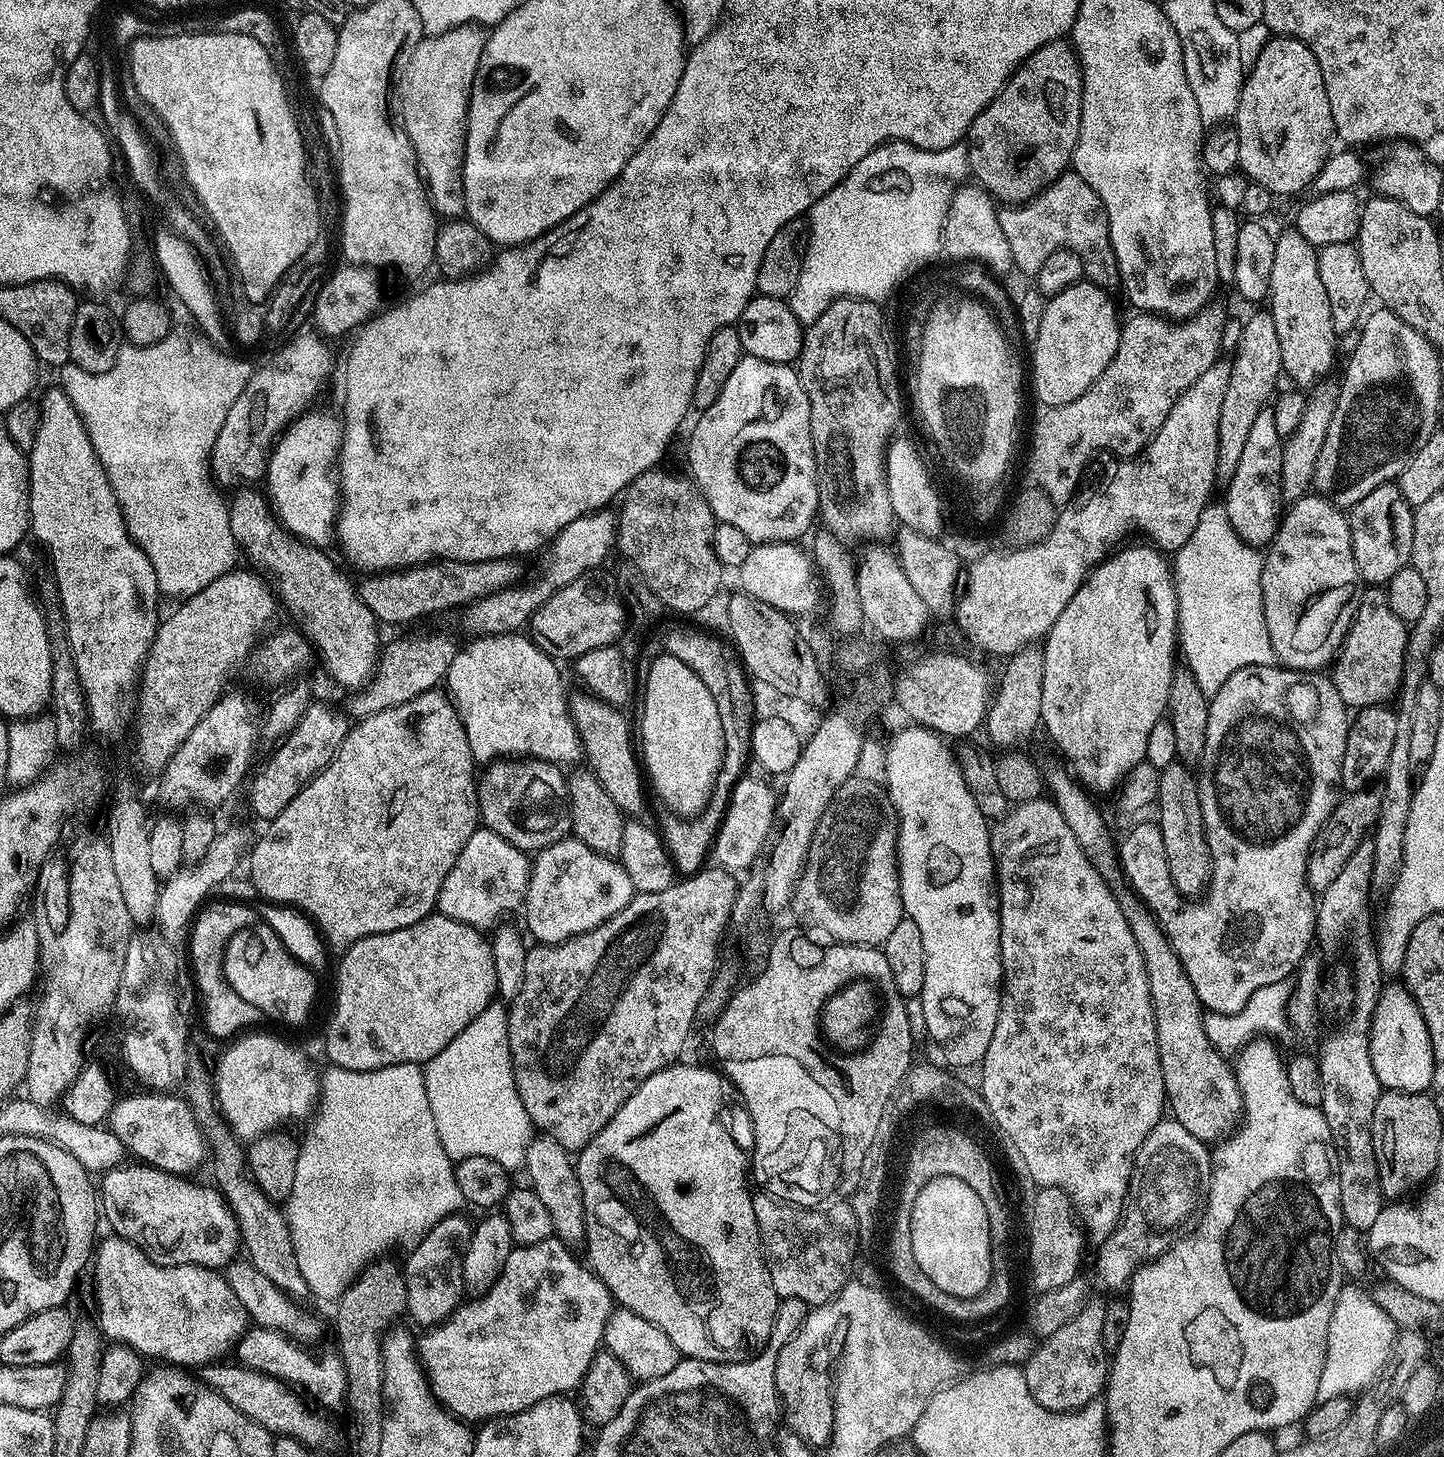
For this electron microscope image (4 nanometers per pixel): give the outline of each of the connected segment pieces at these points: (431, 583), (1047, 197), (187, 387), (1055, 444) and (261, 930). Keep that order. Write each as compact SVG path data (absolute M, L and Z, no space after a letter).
M437 558L423 564L413 564L391 570L376 570L358 584L362 602L370 606L381 625L408 624L419 616L448 612L459 604L470 606L475 600L486 598L517 583L517 561L502 560L445 560Z
M1071 170L1064 172L1034 198L1022 204L1001 207L996 217L1002 226L1002 234L1006 234L1006 242L1010 242L1012 267L1017 273L1020 271L1028 278L1035 278L1048 255L1059 248L1069 248L1082 258L1085 277L1091 283L1109 290L1119 285L1120 271L1110 242L1102 198L1090 190L1078 173Z
M173 326L170 334L166 334L166 338L162 338L162 342L154 342L154 346L139 348L128 344L121 347L114 366L110 366L110 370L105 372L87 372L71 362L65 364L58 372L59 387L64 389L70 402L74 402L74 410L78 410L78 414L90 434L90 442L106 470L108 481L116 495L116 501L120 503L128 532L132 535L134 543L144 551L146 558L150 558L150 562L154 566L154 574L158 578L158 586L165 597L187 598L198 594L198 590L210 586L210 582L214 582L214 578L233 571L237 567L238 545L234 538L234 530L230 530L229 507L216 497L217 489L210 477L210 461L214 438L218 438L218 430L222 430L222 422L226 422L226 413L230 411L230 406L234 406L234 402L238 402L238 394L242 394L242 390L246 390L246 382L250 382L254 368L246 361L235 360L234 357L227 356L227 354L227 351L217 348L211 341L205 339L199 331L191 332L188 328Z
M1209 306L1200 313L1199 316L1183 322L1169 322L1161 316L1151 314L1132 314L1132 316L1123 321L1120 330L1120 341L1118 342L1118 350L1114 354L1114 358L1110 362L1110 366L1106 366L1106 370L1102 370L1102 374L1098 374L1098 378L1090 386L1090 390L1086 390L1086 394L1082 394L1082 398L1074 398L1074 402L1066 402L1062 406L1054 406L1053 408L1044 408L1041 416L1037 418L1036 425L1032 428L1032 453L1028 456L1028 464L1032 467L1032 476L1035 483L1040 487L1048 497L1057 506L1063 506L1073 499L1072 495L1076 492L1076 487L1080 484L1080 475L1084 472L1084 467L1088 464L1088 459L1092 456L1095 448L1116 448L1117 457L1127 458L1141 452L1142 449L1152 439L1154 434L1158 434L1158 430L1162 426L1162 422L1166 422L1166 414L1170 414L1170 410L1174 410L1174 402L1178 402L1178 398L1188 387L1194 382L1198 382L1198 378L1206 370L1210 370L1212 364L1217 363L1218 356L1216 354L1221 351L1220 338L1224 329L1226 319L1225 313L1222 314L1216 309L1216 306Z
M253 922L239 928L224 950L224 977L228 985L250 1006L258 1006L269 1021L300 1024L312 1012L316 1000L317 977L304 964L291 956L282 940L263 922Z

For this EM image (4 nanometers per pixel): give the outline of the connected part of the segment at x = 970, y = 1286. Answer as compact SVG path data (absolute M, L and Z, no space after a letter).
M936 1177L928 1181L914 1202L908 1234L922 1274L939 1290L966 1300L988 1288L994 1259L989 1219L978 1194L960 1178Z

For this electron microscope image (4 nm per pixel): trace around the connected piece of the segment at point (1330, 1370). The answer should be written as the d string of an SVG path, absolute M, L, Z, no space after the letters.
M1341 1287L1334 1302L1334 1314L1330 1318L1326 1366L1322 1366L1322 1382L1318 1382L1320 1400L1348 1398L1363 1392L1365 1388L1371 1388L1392 1356L1392 1349L1397 1347L1396 1334L1396 1324L1377 1306L1367 1291Z

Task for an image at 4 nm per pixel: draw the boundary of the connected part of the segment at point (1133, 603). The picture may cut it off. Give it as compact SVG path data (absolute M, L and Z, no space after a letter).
M1144 544L1121 547L1101 560L1084 579L1084 585L1074 598L1070 598L1066 610L1058 614L1058 622L1054 622L1042 644L1044 673L1040 722L1049 738L1060 744L1065 758L1076 767L1089 789L1115 789L1132 767L1145 761L1150 730L1165 719L1172 678L1178 671L1174 572L1165 553Z

